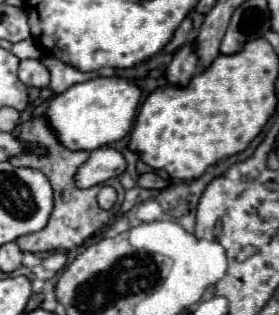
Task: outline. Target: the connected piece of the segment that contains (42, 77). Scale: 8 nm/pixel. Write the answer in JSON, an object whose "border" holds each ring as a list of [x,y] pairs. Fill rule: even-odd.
{"border":[[[24,59],[24,61],[20,61],[18,77],[28,87],[38,87],[38,89],[48,87],[48,83],[50,83],[50,71],[42,65],[40,59]]]}

